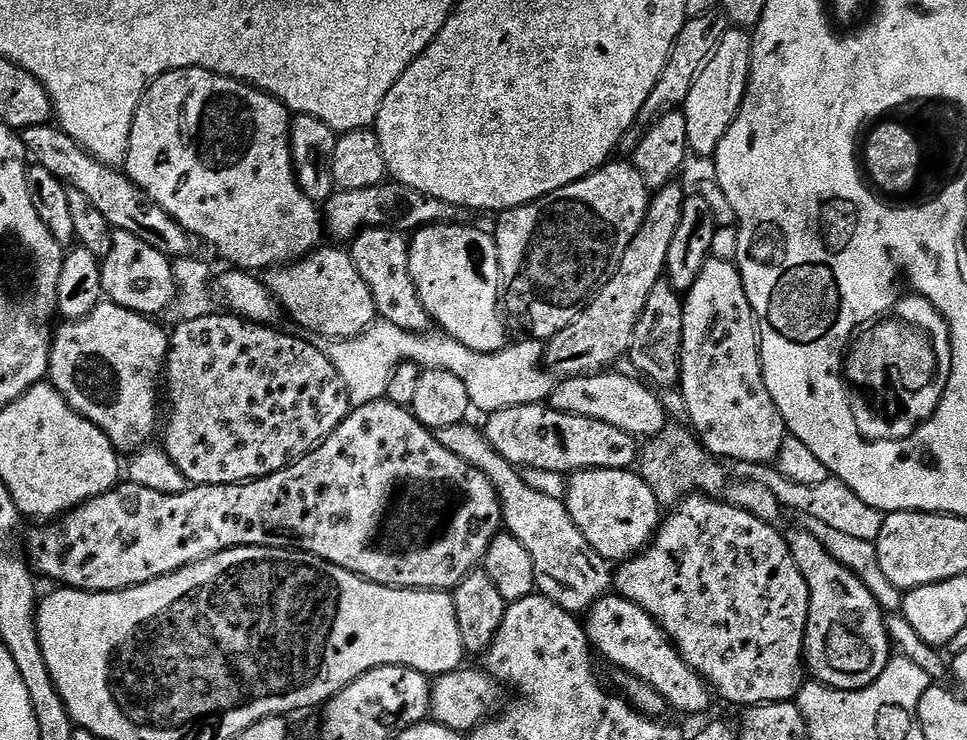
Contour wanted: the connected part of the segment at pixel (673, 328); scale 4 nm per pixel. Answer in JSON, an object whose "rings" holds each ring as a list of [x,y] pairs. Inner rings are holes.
{"rings":[[[667,279],[659,280],[654,290],[650,290],[650,298],[646,298],[646,306],[638,318],[638,326],[634,326],[634,338],[630,349],[630,358],[637,373],[657,389],[675,388],[680,383],[683,317],[684,301],[681,293],[677,292]]]}

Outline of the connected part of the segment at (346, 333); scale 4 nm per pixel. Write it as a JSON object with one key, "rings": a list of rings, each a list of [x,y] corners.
{"rings":[[[321,246],[314,252],[309,252],[303,260],[294,260],[291,264],[281,264],[269,271],[266,277],[266,285],[277,304],[296,324],[305,328],[305,333],[312,336],[328,336],[331,340],[349,340],[352,336],[362,334],[377,319],[374,298],[370,294],[370,286],[362,282],[358,270],[354,266],[351,255],[344,252],[343,247],[332,246],[327,248]]]}

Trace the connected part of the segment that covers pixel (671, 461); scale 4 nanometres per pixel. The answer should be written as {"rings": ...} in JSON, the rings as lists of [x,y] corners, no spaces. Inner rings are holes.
{"rings":[[[669,423],[643,445],[638,456],[638,474],[654,490],[654,498],[662,506],[675,506],[686,496],[703,494],[713,498],[721,495],[726,480],[726,468],[713,456],[691,427]]]}

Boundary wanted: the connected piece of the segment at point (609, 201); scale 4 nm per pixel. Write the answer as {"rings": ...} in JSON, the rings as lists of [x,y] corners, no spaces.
{"rings":[[[613,159],[611,162],[597,168],[596,171],[584,176],[578,182],[574,182],[570,186],[562,186],[562,190],[554,190],[550,195],[544,196],[541,200],[535,200],[529,204],[523,204],[517,208],[510,208],[507,212],[499,213],[496,224],[496,232],[494,231],[494,239],[496,241],[496,249],[498,250],[498,262],[500,263],[500,283],[502,285],[502,308],[506,313],[507,319],[512,320],[516,324],[521,324],[525,328],[527,335],[531,339],[547,342],[552,337],[557,336],[562,330],[566,330],[566,326],[570,326],[570,322],[574,322],[580,317],[589,300],[600,291],[605,280],[608,279],[610,273],[619,264],[622,254],[626,254],[626,246],[630,246],[630,242],[634,238],[634,234],[638,234],[638,230],[642,226],[642,222],[648,213],[648,202],[650,199],[650,189],[646,186],[646,182],[642,178],[642,174],[636,169],[636,165],[627,159]]]}

